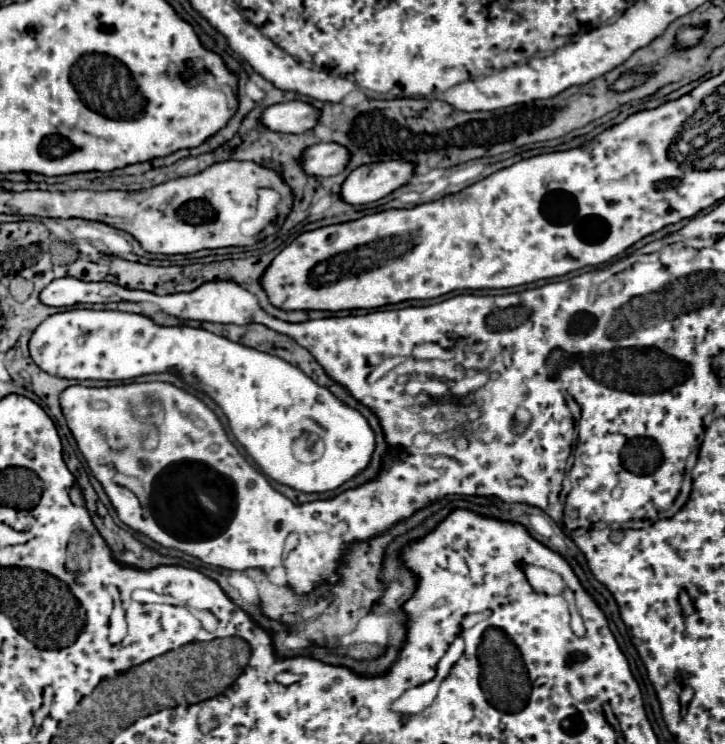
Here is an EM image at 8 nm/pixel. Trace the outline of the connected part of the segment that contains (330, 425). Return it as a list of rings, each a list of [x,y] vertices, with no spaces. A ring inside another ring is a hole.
[[[75,308],[49,316],[39,324],[29,340],[33,362],[51,376],[75,380],[129,380],[153,372],[175,370],[183,378],[193,378],[193,388],[209,394],[227,414],[231,432],[243,444],[247,455],[261,472],[275,482],[287,484],[301,492],[327,492],[341,486],[345,480],[361,472],[375,448],[375,434],[367,420],[353,408],[341,404],[327,388],[319,388],[309,376],[299,372],[293,364],[277,356],[247,348],[223,336],[191,326],[159,326],[149,316],[119,312],[119,310],[91,310]],[[309,432],[311,445],[323,441],[324,453],[314,463],[301,464],[291,454],[291,444],[301,434]]]

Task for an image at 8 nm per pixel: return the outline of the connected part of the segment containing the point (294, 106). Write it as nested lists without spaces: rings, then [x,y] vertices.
[[[293,100],[285,104],[273,104],[269,106],[261,120],[263,126],[275,130],[275,132],[287,132],[287,134],[303,134],[307,130],[313,130],[319,122],[321,110],[315,108],[309,102]]]

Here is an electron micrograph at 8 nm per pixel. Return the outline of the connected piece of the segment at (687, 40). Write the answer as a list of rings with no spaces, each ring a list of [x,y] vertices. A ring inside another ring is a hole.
[[[685,26],[679,34],[677,34],[677,46],[679,48],[687,48],[687,46],[693,46],[697,44],[701,38],[703,38],[705,30],[703,28],[691,28],[691,26]]]

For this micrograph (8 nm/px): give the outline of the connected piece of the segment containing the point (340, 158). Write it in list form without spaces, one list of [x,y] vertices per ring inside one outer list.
[[[319,142],[303,154],[303,168],[311,176],[335,176],[345,170],[351,152],[335,142]]]

